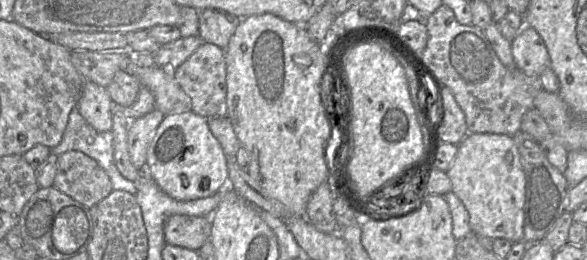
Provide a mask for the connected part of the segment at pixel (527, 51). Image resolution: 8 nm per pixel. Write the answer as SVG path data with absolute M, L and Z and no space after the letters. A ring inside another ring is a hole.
M524 26L511 42L512 56L517 69L528 76L539 77L550 67L550 57L539 33Z

